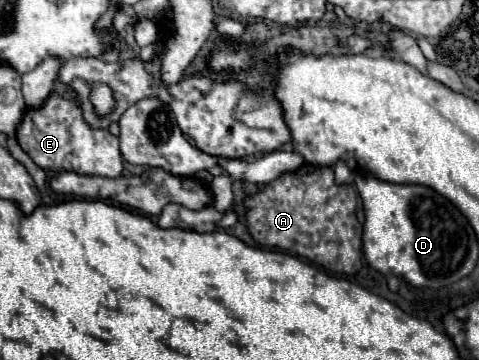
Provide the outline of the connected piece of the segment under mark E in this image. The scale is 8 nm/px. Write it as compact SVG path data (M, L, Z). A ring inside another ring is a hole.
M51 93L41 107L25 109L17 127L17 143L41 167L53 171L77 171L85 175L119 177L123 173L123 157L119 151L119 137L109 129L93 129L85 123L83 111L73 99Z

